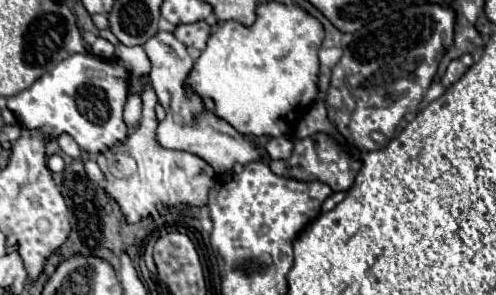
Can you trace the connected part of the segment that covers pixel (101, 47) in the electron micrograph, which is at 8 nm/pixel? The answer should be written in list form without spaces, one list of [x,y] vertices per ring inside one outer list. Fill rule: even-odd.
[[[97,38],[95,40],[95,44],[91,46],[93,48],[93,52],[97,54],[97,56],[101,56],[101,58],[113,58],[113,52],[115,52],[115,48],[113,48],[113,44],[109,44],[107,40],[103,40],[103,38]]]

